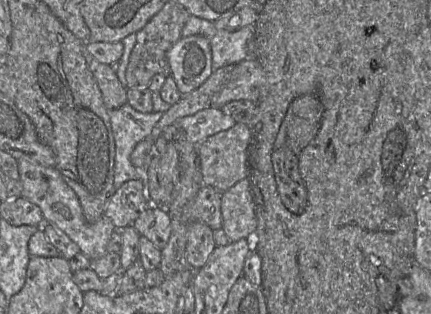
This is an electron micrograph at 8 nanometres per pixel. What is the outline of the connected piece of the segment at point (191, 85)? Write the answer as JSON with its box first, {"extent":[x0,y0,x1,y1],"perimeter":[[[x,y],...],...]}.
{"extent":[167,35,212,95],"perimeter":[[[201,35],[181,37],[167,52],[167,59],[181,95],[198,88],[212,73],[212,52],[208,39]]]}

